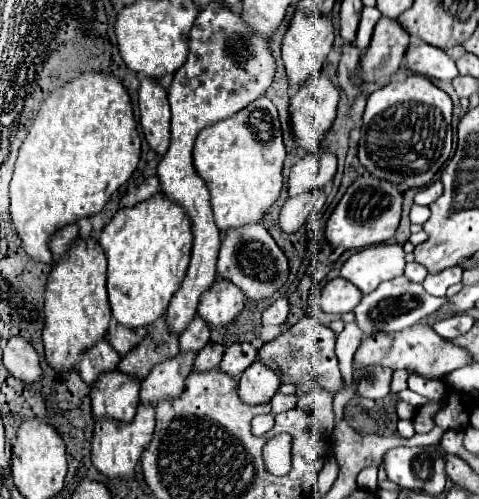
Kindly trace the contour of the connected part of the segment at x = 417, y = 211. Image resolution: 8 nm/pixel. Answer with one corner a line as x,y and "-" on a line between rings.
413,204
413,208
410,210
409,218
413,224
424,224
430,217
430,214
430,210
427,206

